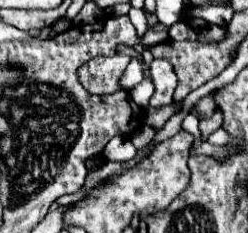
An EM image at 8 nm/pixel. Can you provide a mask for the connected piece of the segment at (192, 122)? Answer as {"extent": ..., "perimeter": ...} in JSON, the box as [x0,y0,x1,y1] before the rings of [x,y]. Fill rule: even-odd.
{"extent":[181,113,203,146],"perimeter":[[[189,113],[184,118],[181,128],[193,134],[193,136],[195,137],[193,142],[194,146],[200,146],[203,143],[203,141],[201,140],[201,133],[199,130],[199,120],[194,115]]]}

